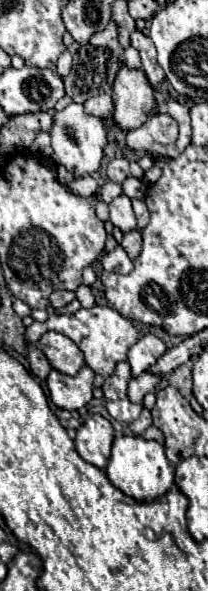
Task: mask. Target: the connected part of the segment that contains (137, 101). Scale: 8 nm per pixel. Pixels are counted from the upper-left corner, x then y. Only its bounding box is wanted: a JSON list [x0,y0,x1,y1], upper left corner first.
[113,64,155,130]

